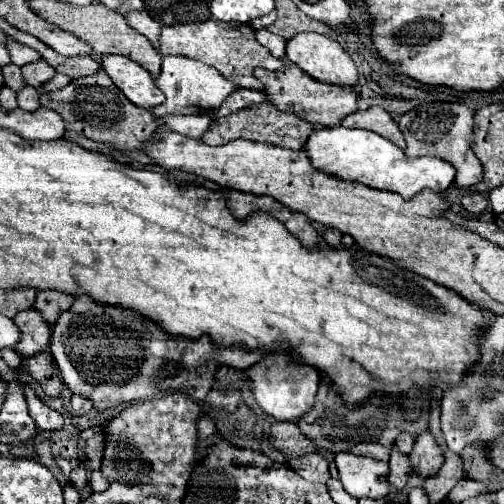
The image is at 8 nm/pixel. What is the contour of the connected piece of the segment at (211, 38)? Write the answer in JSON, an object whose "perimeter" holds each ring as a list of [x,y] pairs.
{"perimeter":[[[206,20],[198,24],[180,24],[180,26],[164,26],[160,32],[160,52],[174,54],[174,56],[186,56],[198,62],[204,62],[212,68],[216,68],[220,74],[230,78],[242,88],[252,90],[264,90],[264,84],[254,76],[254,68],[266,68],[266,70],[280,70],[288,66],[286,60],[274,58],[268,50],[264,50],[256,38],[254,28],[250,26],[236,26],[226,24],[218,20]]]}

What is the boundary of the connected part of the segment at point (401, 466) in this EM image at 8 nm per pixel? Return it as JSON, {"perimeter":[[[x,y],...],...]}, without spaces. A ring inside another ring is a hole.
{"perimeter":[[[394,444],[392,446],[392,452],[390,452],[390,480],[392,480],[392,486],[394,488],[404,488],[406,486],[406,478],[410,476],[412,472],[412,462],[408,458],[408,454],[402,454],[398,450],[398,446]]]}

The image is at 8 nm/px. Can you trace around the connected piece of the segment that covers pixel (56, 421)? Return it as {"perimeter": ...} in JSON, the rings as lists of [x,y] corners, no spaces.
{"perimeter":[[[24,382],[24,394],[26,394],[28,408],[30,408],[32,418],[34,418],[38,428],[42,428],[42,430],[58,430],[58,428],[64,426],[64,416],[58,410],[50,408],[46,402],[42,402],[38,398],[38,394],[34,392],[34,388],[30,384],[26,384],[26,382]]]}

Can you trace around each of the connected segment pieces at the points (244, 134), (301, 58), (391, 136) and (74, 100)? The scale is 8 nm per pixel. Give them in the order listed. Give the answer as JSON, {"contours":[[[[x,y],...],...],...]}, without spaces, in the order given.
{"contours":[[[[262,104],[262,106],[250,106],[250,108],[244,108],[244,110],[238,110],[230,116],[220,118],[220,120],[218,118],[212,120],[212,124],[210,124],[208,132],[204,134],[202,142],[210,144],[210,146],[218,146],[218,144],[226,144],[234,138],[246,138],[246,140],[270,142],[270,144],[276,144],[276,146],[282,146],[282,148],[300,150],[300,148],[304,148],[304,142],[308,140],[308,136],[312,132],[314,132],[314,126],[310,122],[304,122],[296,114],[280,112],[272,104]]],[[[300,32],[286,42],[286,56],[290,62],[294,62],[306,74],[310,74],[312,78],[316,78],[320,82],[330,82],[330,84],[340,84],[340,86],[342,84],[344,86],[356,86],[358,84],[358,70],[356,70],[352,58],[330,36],[316,34],[316,32]]],[[[374,106],[374,108],[368,108],[364,112],[354,112],[346,118],[342,118],[342,126],[344,128],[364,128],[364,130],[372,130],[388,140],[392,140],[396,146],[400,148],[406,148],[406,142],[404,142],[404,136],[400,136],[400,130],[398,130],[398,124],[392,120],[392,116]]],[[[102,68],[90,76],[72,80],[68,86],[64,86],[56,92],[40,94],[40,106],[58,112],[62,116],[64,128],[68,132],[78,132],[94,142],[108,144],[114,150],[126,154],[132,162],[152,164],[152,160],[142,150],[142,144],[156,136],[156,124],[154,124],[156,120],[154,120],[152,112],[132,104],[120,92],[120,88],[116,88],[116,84],[108,78],[108,74]]]]}

